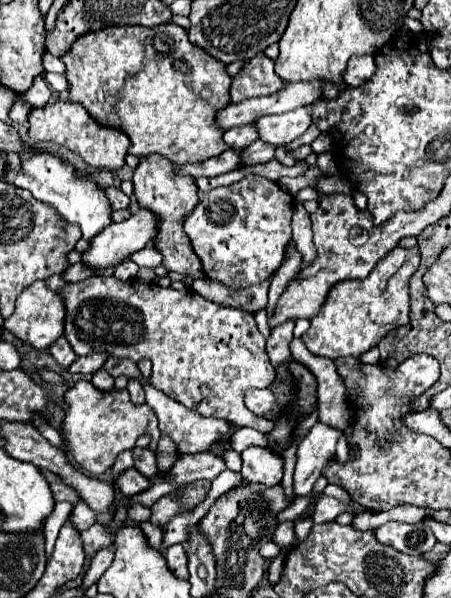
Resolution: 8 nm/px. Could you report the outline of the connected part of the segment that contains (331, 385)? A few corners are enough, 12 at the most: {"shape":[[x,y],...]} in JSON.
{"shape":[[291,341],[291,357],[319,381],[319,423],[343,433],[349,421],[345,385],[327,357]]}

